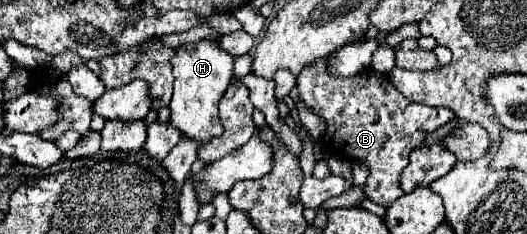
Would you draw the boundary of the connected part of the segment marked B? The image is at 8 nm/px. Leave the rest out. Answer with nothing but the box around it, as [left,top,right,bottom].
[296,58,454,206]

